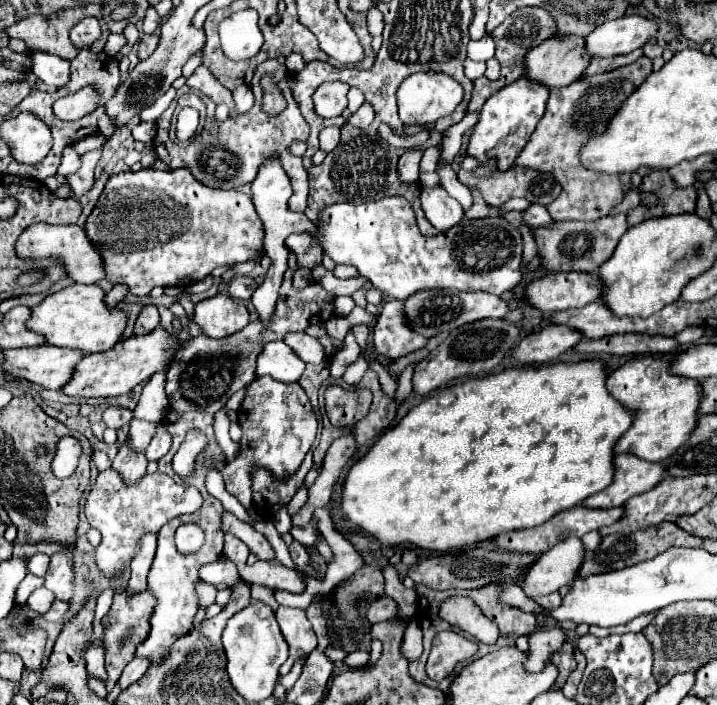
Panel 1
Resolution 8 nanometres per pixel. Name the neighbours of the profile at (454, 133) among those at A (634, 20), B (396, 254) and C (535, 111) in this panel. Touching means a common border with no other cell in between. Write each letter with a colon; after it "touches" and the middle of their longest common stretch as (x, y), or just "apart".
A: apart
B: apart
C: touches (478, 119)

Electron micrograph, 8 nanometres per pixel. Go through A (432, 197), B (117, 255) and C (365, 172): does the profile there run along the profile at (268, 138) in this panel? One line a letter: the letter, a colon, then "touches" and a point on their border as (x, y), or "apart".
A: apart
B: touches (201, 181)
C: touches (308, 191)

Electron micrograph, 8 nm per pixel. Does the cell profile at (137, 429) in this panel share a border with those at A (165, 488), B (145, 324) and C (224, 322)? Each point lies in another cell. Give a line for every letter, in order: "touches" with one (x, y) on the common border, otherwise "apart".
A: apart
B: apart
C: apart

